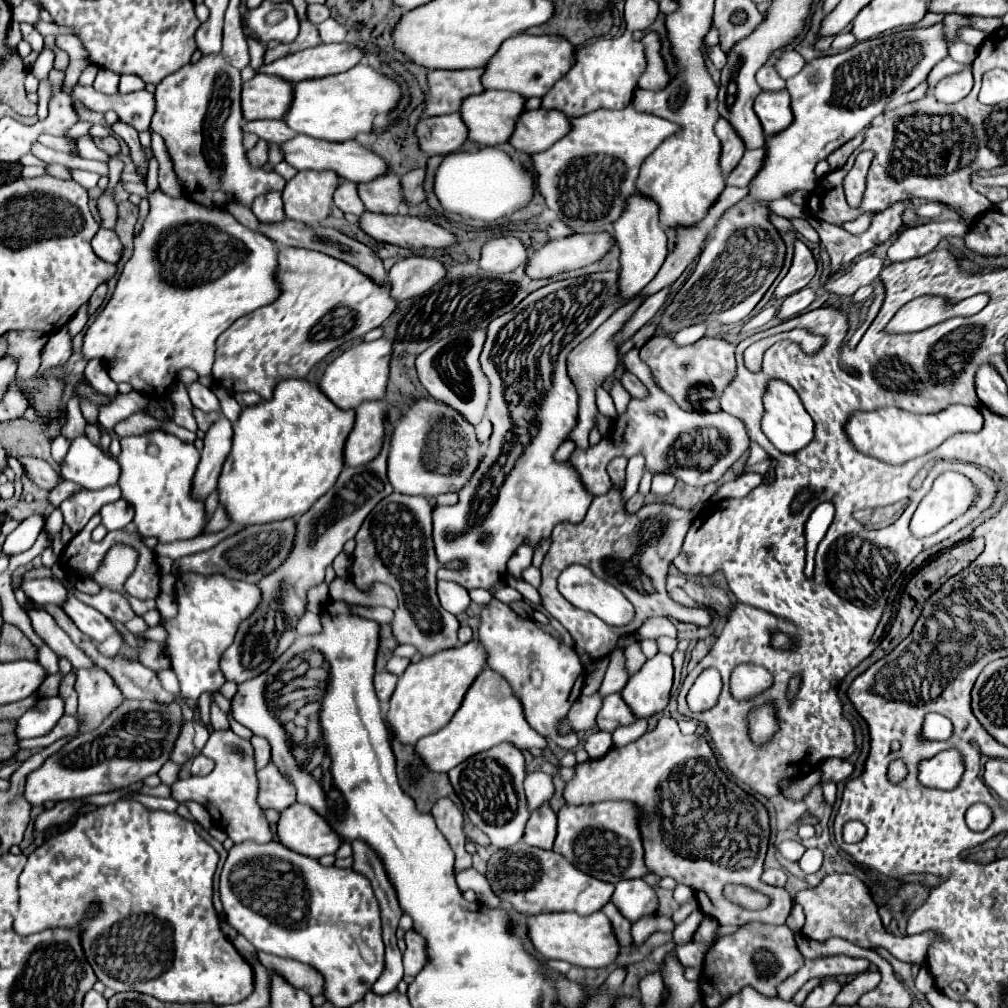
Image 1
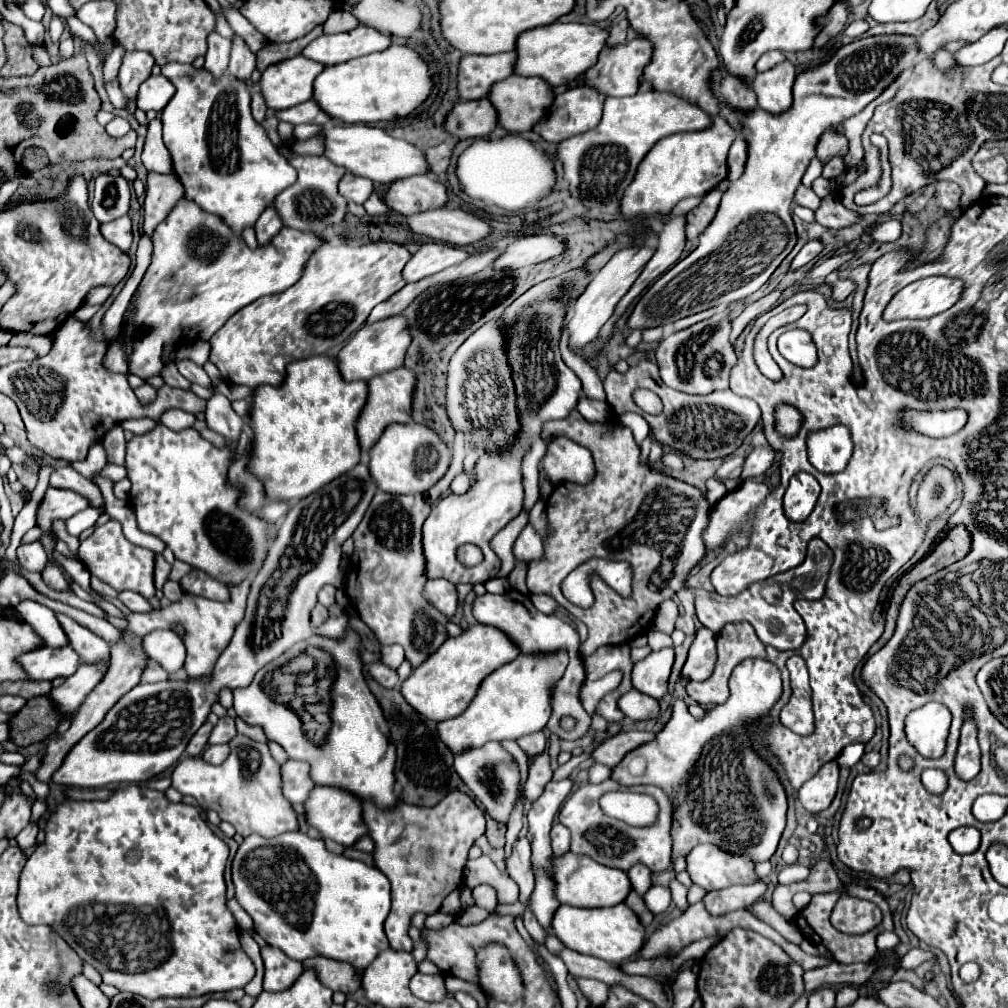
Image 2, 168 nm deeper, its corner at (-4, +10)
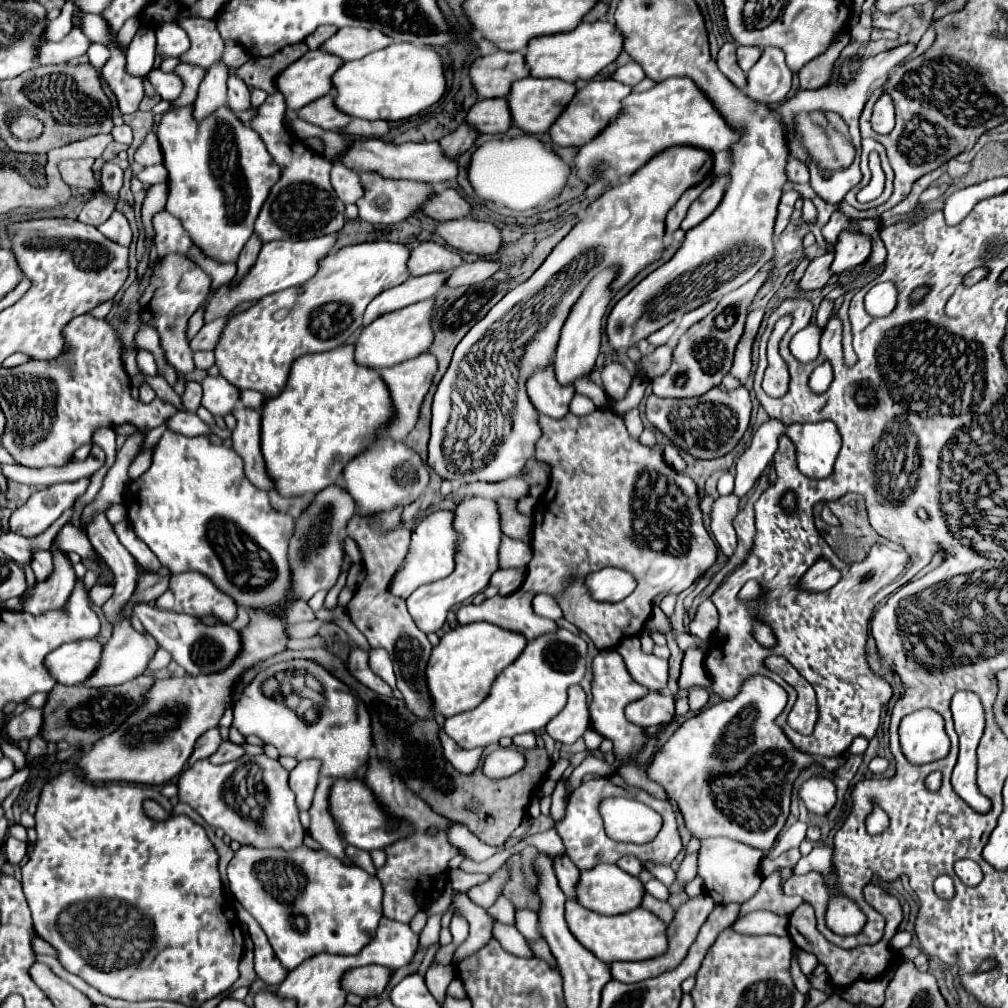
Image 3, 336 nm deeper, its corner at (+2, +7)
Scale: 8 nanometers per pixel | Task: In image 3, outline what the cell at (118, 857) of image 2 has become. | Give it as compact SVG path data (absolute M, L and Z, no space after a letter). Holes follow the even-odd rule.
M65 771L57 777L49 779L43 785L39 803L37 803L37 845L27 861L27 865L21 869L23 873L23 893L27 897L31 915L33 915L33 927L35 933L47 941L53 949L57 949L57 959L63 965L65 971L79 975L85 983L95 987L107 997L113 999L125 999L125 1001L147 1001L147 999L183 999L177 1003L205 1003L219 995L221 991L227 991L239 977L237 965L241 961L241 955L245 951L243 945L243 931L241 923L235 915L233 905L225 901L223 889L221 889L221 877L219 877L219 855L209 841L205 829L197 823L193 823L187 815L173 815L167 821L153 821L143 811L143 801L153 799L159 805L163 805L167 811L171 811L171 803L167 797L163 797L157 789L135 785L135 783L91 783L85 777L81 777L77 771Z

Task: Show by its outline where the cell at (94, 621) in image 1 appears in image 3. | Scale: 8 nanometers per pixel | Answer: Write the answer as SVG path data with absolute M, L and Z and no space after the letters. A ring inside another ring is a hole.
M35 549L35 551L33 551L31 567L33 567L33 571L35 571L37 581L47 579L47 577L51 575L51 571L53 571L53 555L51 555L51 551Z

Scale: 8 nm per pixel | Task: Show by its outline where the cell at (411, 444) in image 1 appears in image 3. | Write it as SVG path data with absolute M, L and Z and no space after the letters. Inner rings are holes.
M389 437L377 441L371 449L349 461L347 467L343 469L343 489L351 493L359 515L383 513L399 505L405 507L419 499L427 483L429 483L429 467L425 467L421 457L405 443L397 443Z

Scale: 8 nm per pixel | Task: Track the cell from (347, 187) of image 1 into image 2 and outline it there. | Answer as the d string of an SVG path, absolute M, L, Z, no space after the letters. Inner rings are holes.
M345 174L339 182L339 194L345 198L345 200L351 200L355 204L363 204L369 194L373 194L375 186L373 182L369 182L367 178L361 178L361 176L353 176L353 174Z

